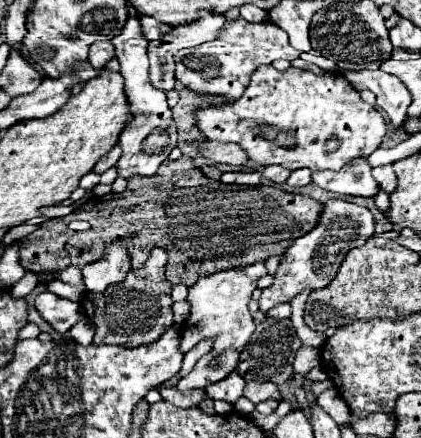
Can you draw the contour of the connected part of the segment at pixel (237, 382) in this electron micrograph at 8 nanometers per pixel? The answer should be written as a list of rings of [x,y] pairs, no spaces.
[[[231,372],[227,378],[207,386],[205,390],[213,400],[225,400],[229,404],[235,404],[243,396],[243,388],[245,388],[245,380],[237,372]]]

